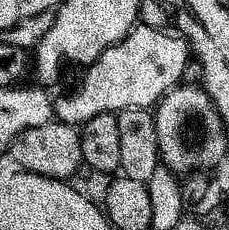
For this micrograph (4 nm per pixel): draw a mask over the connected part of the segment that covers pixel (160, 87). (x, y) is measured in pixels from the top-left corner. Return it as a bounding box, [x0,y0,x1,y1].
[55,25,191,126]

